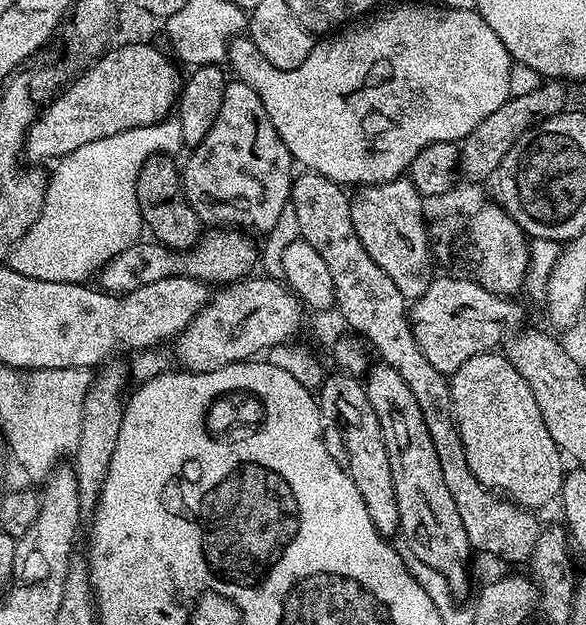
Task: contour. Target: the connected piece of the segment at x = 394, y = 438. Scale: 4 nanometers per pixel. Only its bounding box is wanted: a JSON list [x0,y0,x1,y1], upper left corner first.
[363,363,474,598]

